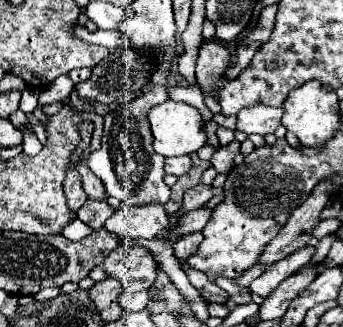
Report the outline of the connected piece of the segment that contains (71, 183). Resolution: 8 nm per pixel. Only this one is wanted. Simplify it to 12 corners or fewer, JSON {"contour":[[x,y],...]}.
{"contour":[[71,162],[65,178],[65,196],[73,212],[87,200],[81,176]]}

